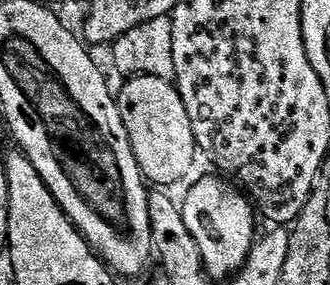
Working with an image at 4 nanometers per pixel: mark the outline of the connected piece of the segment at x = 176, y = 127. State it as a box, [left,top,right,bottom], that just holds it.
[118,75,198,186]

